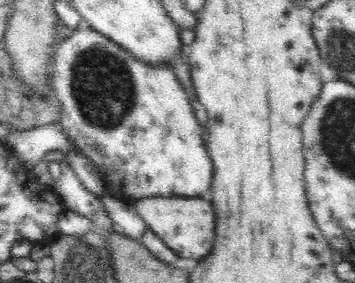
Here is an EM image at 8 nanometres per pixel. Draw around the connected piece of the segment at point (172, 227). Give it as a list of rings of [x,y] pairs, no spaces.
[[[199,195],[141,197],[133,202],[141,218],[159,239],[185,258],[200,259],[211,250],[213,207],[209,200]]]

